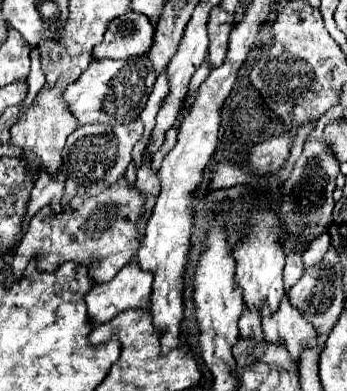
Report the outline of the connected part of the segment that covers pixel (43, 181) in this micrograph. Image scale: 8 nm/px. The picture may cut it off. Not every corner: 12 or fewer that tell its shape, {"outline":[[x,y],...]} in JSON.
{"outline":[[40,172],[24,230],[30,218],[44,206],[62,210],[62,192],[66,176]]}

